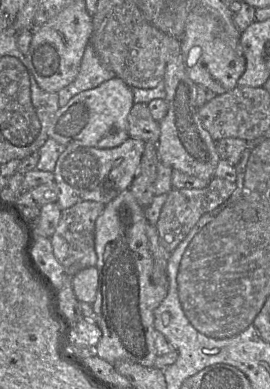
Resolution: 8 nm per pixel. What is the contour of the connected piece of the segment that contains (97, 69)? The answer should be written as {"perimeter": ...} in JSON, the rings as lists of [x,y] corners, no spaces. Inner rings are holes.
{"perimeter":[[[89,42],[85,47],[76,78],[69,85],[57,92],[59,96],[59,106],[64,106],[76,94],[93,89],[115,76],[112,70],[102,64],[93,46]]]}

